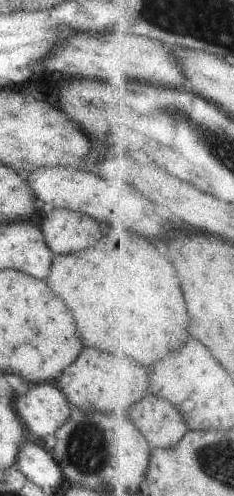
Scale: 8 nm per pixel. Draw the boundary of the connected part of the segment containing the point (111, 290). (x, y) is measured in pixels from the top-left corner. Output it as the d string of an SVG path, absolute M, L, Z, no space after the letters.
M112 230L88 250L56 256L46 282L48 288L72 310L78 332L84 334L82 338L86 346L94 346L98 350L118 356L128 354L144 362L146 366L154 366L156 362L180 350L192 338L190 334L192 316L188 310L186 294L176 266L168 256L158 252L154 242L130 230Z

